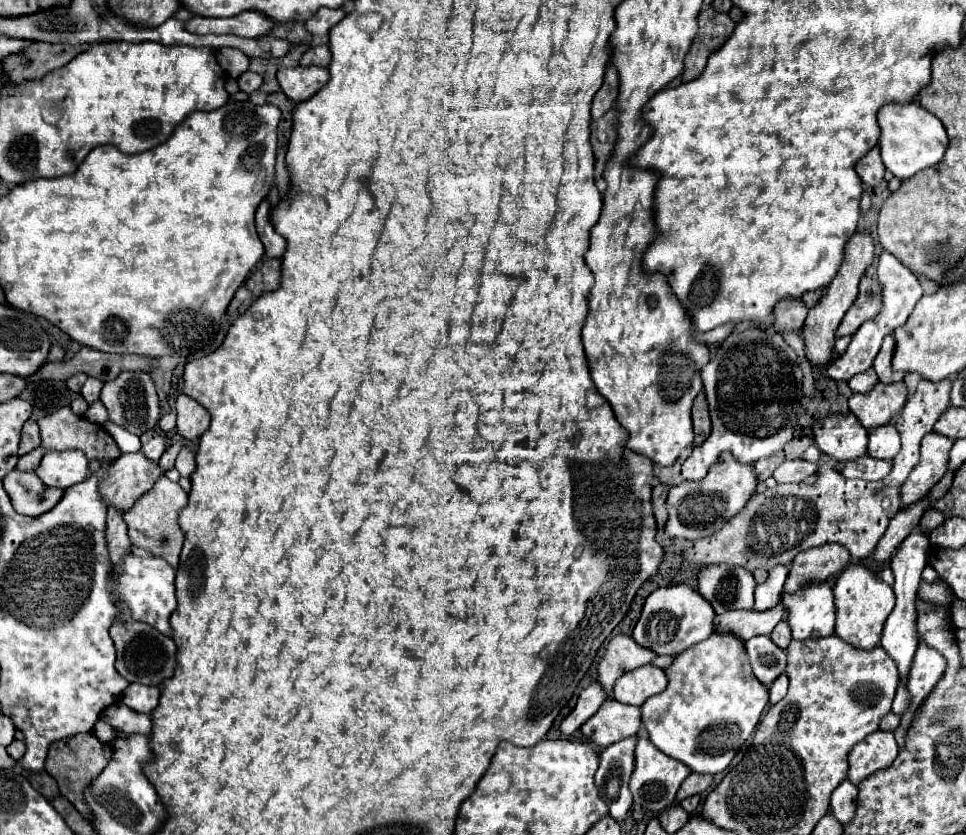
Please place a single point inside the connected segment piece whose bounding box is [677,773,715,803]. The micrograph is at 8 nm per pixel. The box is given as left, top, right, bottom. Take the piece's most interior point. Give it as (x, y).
(694, 783)

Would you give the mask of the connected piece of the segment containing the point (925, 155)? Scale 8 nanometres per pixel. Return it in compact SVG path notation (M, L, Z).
M911 101L905 105L899 105L899 103L883 105L883 109L877 115L877 123L881 129L879 149L881 149L883 163L899 179L909 179L915 173L931 165L937 165L947 151L949 141L947 141L943 123L927 109L921 109L917 101Z

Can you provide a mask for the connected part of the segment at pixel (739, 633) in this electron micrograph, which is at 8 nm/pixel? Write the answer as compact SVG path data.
M779 603L769 611L729 611L715 617L713 625L717 633L733 633L741 641L749 641L749 637L769 635L773 627L783 619L785 605Z

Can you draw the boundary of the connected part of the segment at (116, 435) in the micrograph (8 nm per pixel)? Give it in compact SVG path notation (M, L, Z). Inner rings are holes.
M111 421L105 423L105 429L111 433L111 437L117 441L121 453L131 453L131 451L139 451L141 449L141 441L137 435L121 429L119 425L113 425Z

